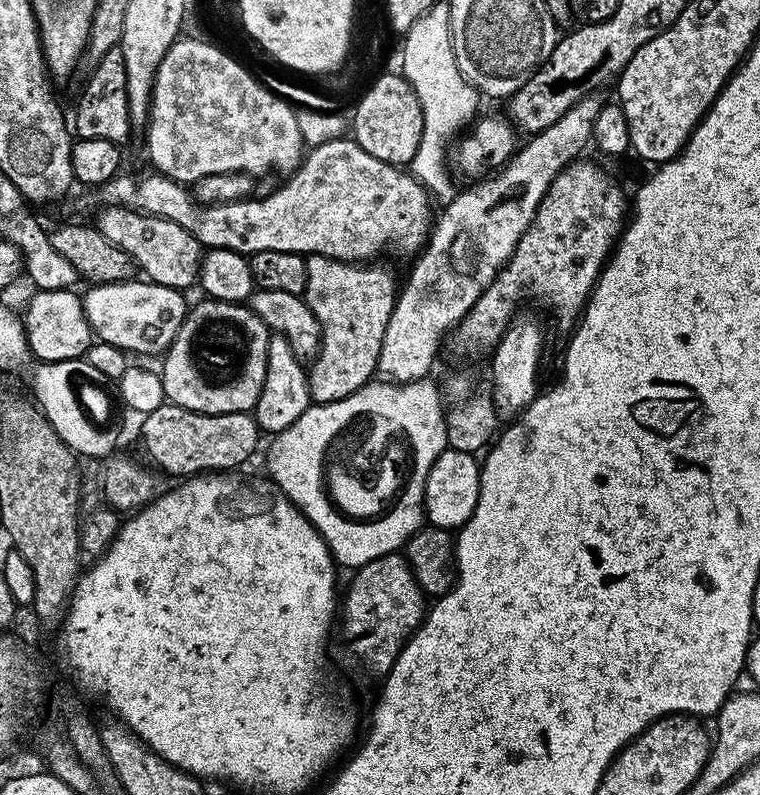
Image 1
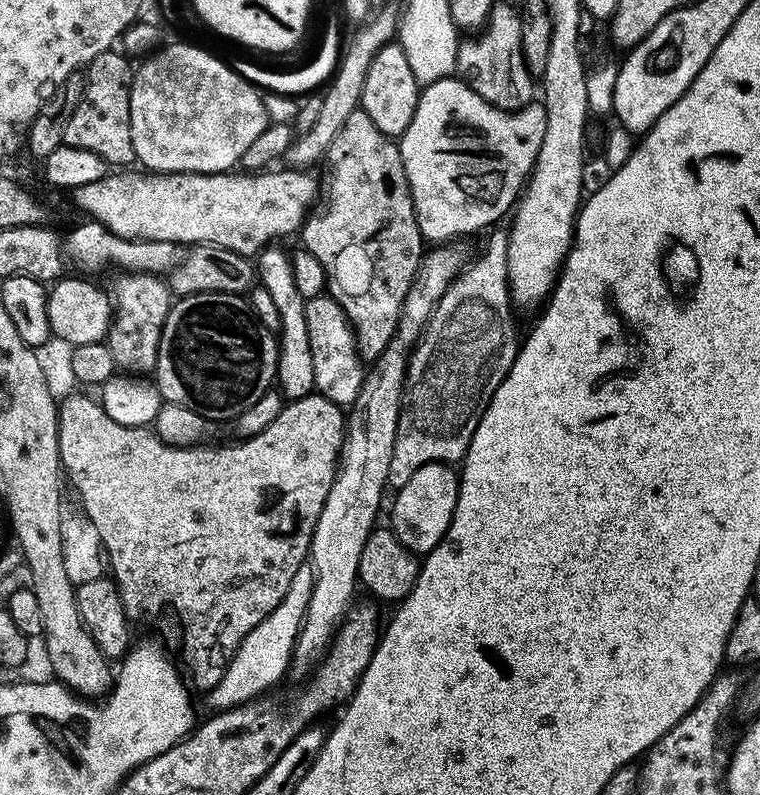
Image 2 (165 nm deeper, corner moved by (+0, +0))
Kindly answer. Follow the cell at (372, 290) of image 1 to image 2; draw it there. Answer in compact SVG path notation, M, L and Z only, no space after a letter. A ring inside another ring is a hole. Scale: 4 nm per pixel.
M358 110L346 118L342 130L338 130L338 138L334 138L328 147L327 164L328 205L324 208L323 216L312 214L305 219L298 236L304 239L301 240L303 248L314 254L318 262L322 262L328 283L327 295L335 298L338 306L342 306L348 321L355 328L361 357L375 358L384 353L392 335L396 333L400 311L416 277L426 241L416 221L412 191L397 141L382 134L382 130L374 126L368 112Z

